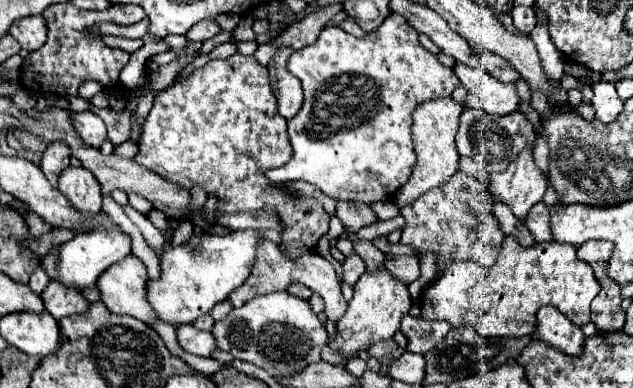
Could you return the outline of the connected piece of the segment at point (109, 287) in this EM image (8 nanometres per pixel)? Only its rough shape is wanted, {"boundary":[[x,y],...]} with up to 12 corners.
{"boundary":[[131,253],[99,277],[111,313],[147,325],[147,299],[145,263]]}

